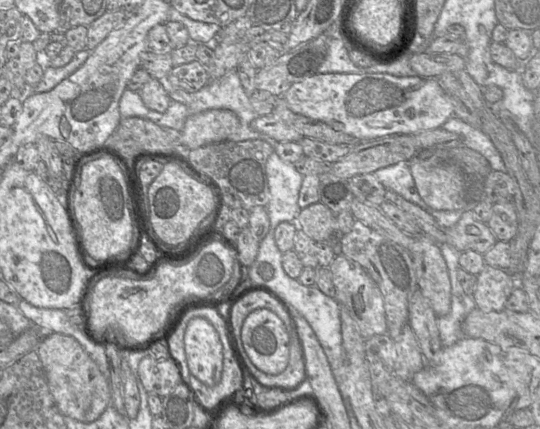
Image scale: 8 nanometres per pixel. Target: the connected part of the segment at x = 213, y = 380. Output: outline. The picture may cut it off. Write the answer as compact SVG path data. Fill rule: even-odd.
M192 318L184 333L185 355L192 375L208 386L217 385L222 376L223 345L214 326L205 318Z

